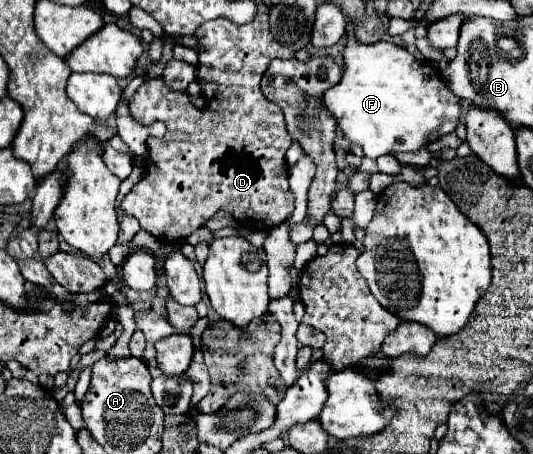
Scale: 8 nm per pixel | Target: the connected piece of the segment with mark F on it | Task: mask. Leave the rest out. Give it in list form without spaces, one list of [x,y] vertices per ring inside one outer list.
[[[349,41],[345,49],[345,69],[343,79],[335,87],[331,87],[325,97],[325,107],[335,115],[337,125],[341,127],[345,139],[351,143],[359,143],[365,149],[365,157],[377,159],[395,151],[417,151],[427,143],[427,135],[439,131],[439,135],[447,135],[457,129],[463,119],[461,113],[461,97],[457,97],[437,75],[427,75],[425,65],[417,63],[415,57],[393,43],[373,43],[363,45],[357,41]]]

